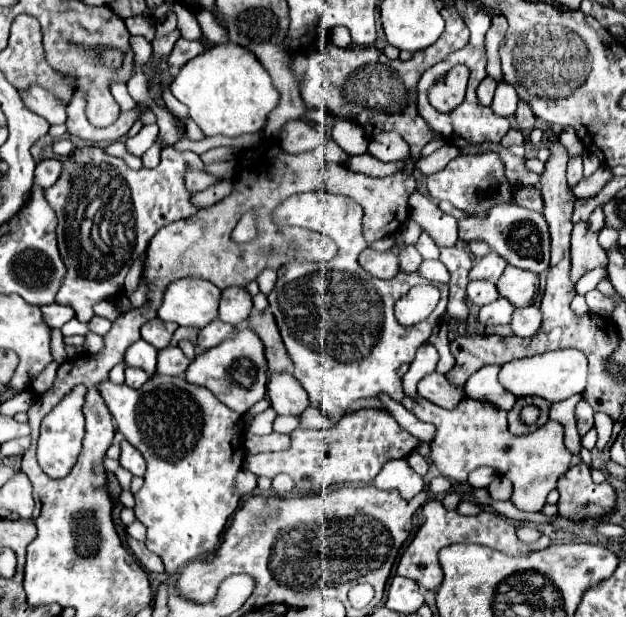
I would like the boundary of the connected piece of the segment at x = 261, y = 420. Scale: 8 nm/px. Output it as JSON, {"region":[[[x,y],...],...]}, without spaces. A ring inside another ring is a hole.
{"region":[[[267,408],[265,412],[261,412],[261,414],[257,414],[255,418],[253,418],[253,422],[251,422],[251,426],[249,426],[249,432],[253,432],[253,434],[271,434],[273,432],[273,420],[275,420],[275,410],[273,408]]]}

